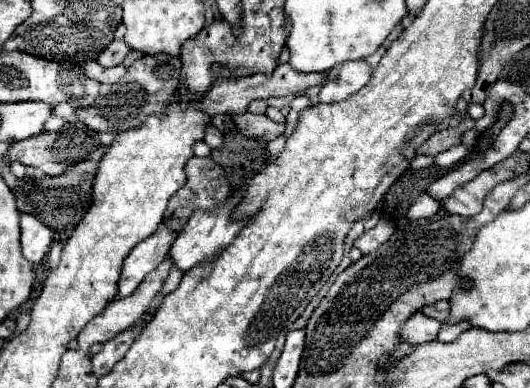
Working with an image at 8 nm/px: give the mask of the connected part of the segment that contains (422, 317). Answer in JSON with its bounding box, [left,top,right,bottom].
[401,313,441,345]

